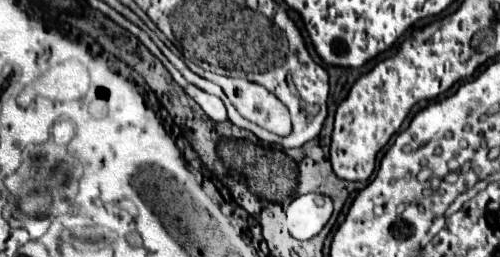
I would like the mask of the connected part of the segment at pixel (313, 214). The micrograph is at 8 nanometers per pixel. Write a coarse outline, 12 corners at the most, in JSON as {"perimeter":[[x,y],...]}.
{"perimeter":[[305,194],[287,206],[293,238],[311,240],[333,212],[323,194]]}

